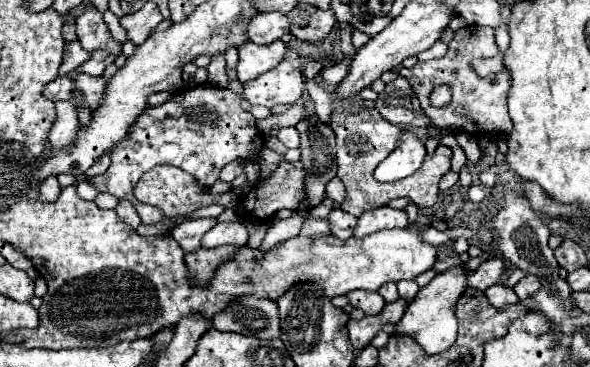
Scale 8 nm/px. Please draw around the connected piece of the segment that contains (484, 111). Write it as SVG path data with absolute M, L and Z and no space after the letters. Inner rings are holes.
M465 26L455 32L453 40L449 42L449 52L439 60L427 60L417 62L413 68L399 68L399 76L407 78L415 96L421 102L421 108L431 118L435 126L451 126L451 128L463 128L467 134L485 132L489 136L497 136L497 130L501 136L507 136L511 132L511 118L507 112L507 94L511 86L511 76L507 70L479 78L471 70L471 60L475 58L491 58L499 54L499 48L495 44L495 34L489 26ZM437 86L449 86L451 88L451 102L447 108L431 108L429 96L433 88Z

